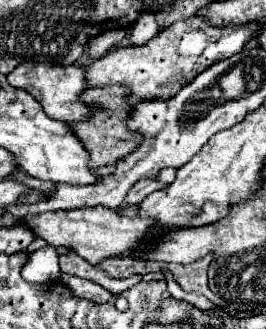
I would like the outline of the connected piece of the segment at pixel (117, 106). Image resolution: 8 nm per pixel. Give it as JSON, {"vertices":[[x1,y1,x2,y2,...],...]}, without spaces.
{"vertices":[[113,84,113,86,97,86,97,88,87,88,83,92,83,102,93,106,93,116,87,122,75,122,71,124,73,132,81,138,81,142,85,144,85,148,91,154,91,168,99,168,105,164,115,164,119,158,127,156,131,150,135,150,141,142,143,136,139,132,133,132,127,128,127,120,129,114,133,110,131,102,129,102,131,90,129,86,123,84]]}

